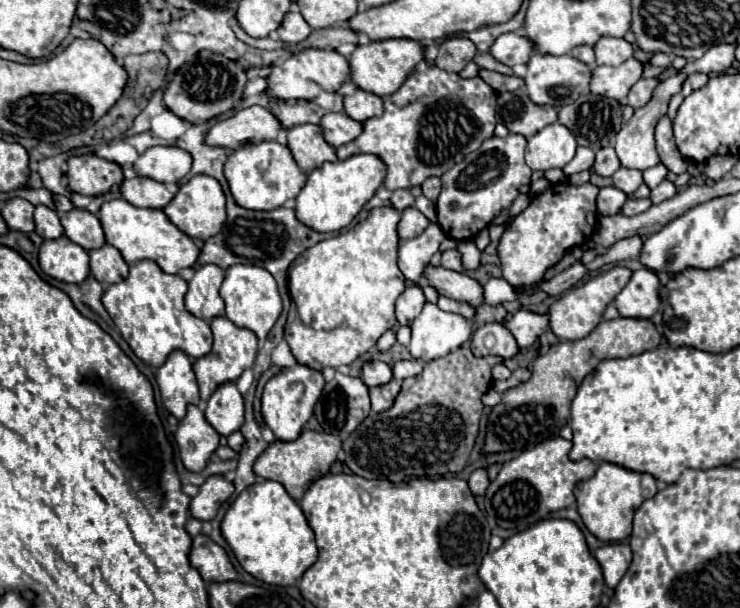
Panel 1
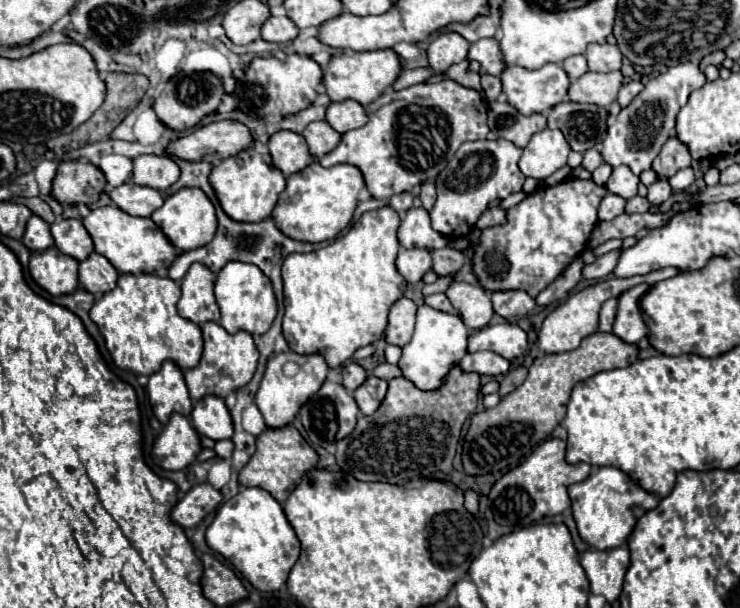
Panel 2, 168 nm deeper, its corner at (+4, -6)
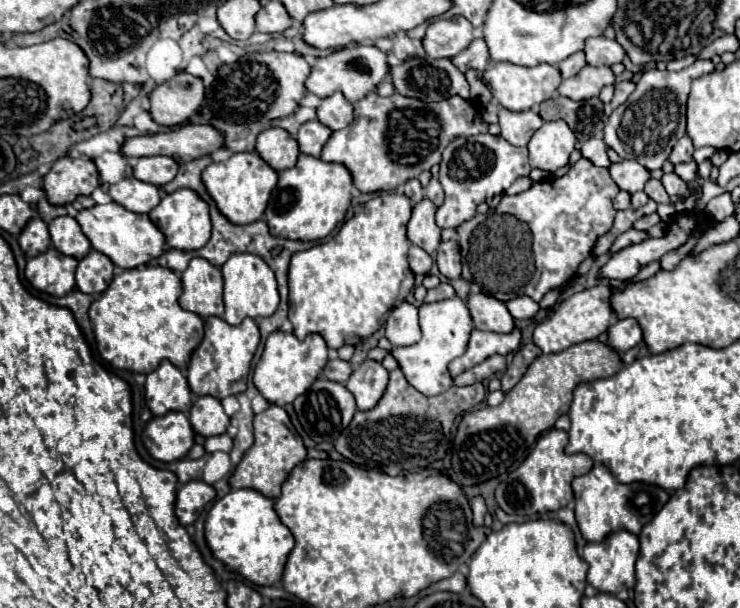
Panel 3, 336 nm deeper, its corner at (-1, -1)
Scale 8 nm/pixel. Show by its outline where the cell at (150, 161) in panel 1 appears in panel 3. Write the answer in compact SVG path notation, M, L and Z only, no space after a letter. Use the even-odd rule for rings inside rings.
M152 155L152 157L140 157L134 167L134 177L146 183L152 183L156 187L162 187L170 183L178 173L178 163L172 157L164 155Z

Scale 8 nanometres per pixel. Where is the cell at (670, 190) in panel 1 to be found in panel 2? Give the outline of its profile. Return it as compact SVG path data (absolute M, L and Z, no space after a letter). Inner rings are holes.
M657 180L649 186L649 194L647 194L647 200L653 202L653 204L663 204L665 200L669 200L673 194L671 186L667 180Z

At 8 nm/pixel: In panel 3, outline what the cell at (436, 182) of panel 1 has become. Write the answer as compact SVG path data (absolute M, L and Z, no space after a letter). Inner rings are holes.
M430 179L428 187L426 187L426 197L430 201L434 201L436 205L440 205L444 201L444 191L442 191L442 185L440 185L438 179Z

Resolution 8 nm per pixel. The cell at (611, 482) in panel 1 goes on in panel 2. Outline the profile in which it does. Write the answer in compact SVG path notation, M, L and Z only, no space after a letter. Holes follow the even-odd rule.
M609 466L595 468L597 472L591 472L583 482L569 486L569 498L571 498L572 514L577 522L579 536L583 542L597 550L611 550L627 544L629 534L633 532L637 520L653 510L659 500L645 492L641 486L637 486L627 474L623 472L609 472Z

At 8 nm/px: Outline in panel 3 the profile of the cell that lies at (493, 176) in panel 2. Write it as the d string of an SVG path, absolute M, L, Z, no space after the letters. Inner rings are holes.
M490 133L474 135L474 137L458 137L450 147L442 153L440 163L440 183L444 187L446 199L436 211L436 223L438 227L458 227L466 219L472 219L476 215L476 207L490 197L504 193L518 177L530 175L528 165L528 151L526 147L514 147L504 137L496 137Z

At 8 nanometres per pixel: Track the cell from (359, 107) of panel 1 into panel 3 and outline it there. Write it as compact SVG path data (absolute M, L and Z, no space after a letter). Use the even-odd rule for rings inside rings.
M334 93L332 97L326 97L318 107L318 121L332 131L348 127L354 121L354 107L342 93Z

